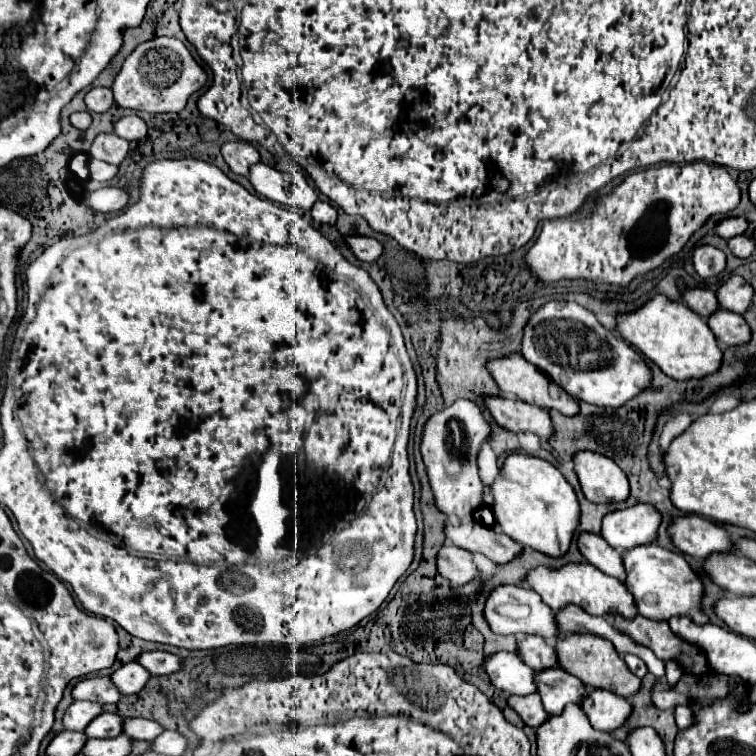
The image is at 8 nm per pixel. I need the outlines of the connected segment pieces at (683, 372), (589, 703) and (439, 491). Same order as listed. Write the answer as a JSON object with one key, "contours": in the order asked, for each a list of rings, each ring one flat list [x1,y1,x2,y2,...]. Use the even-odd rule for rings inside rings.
{"contours":[[[655,295,643,307,631,313,617,313,615,331,673,379,699,379,717,371,721,365,721,349,707,321,687,305,671,301,665,295]],[[591,689,581,701,581,709,589,717,591,725,599,731,613,731,621,727,631,713,631,703,625,697,617,697,607,689]],[[459,399,451,407,433,413,423,427,421,455,427,467,429,483,435,493,435,503,443,513,455,513,459,517,471,515,481,505,483,485,477,473,477,451,479,445,489,437,489,423,483,409,473,401]]]}

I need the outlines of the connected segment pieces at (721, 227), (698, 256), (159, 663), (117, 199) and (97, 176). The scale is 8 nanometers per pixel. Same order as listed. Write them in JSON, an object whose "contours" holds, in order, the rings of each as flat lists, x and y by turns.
{"contours":[[[725,217,715,225,715,233,723,239,741,235,741,233,745,233,745,229,747,229,747,219,745,217]],[[699,245,693,249,693,267,703,279,715,277,725,267,725,253,713,245]],[[149,651,141,653,135,661,139,661,151,675,169,675,179,669,181,659,177,655,165,653,165,651]],[[103,187,99,191,93,191,87,201,93,207,93,211,113,213,129,203,129,193,121,187]],[[91,159,89,161,89,177,93,181,101,181,101,183,107,183,111,181,115,175,117,175,117,167,111,165,111,163,103,163,99,159]]]}

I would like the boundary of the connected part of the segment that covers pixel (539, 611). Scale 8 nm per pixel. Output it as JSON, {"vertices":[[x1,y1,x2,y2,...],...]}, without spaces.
{"vertices":[[499,585,491,589,485,599,483,615,493,633,501,633,501,635,535,633,535,635,541,635,543,639,557,637,557,625,555,625,553,611,547,609,547,605,543,605,543,601,537,597,533,589,527,589,523,585]]}

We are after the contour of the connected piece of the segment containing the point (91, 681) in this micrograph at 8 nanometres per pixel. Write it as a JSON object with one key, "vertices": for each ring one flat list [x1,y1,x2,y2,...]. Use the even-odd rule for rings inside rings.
{"vertices":[[89,677,79,681,73,689,71,689,73,699,87,699,87,701,95,701,95,703,117,703,119,701,119,691,111,685,109,677]]}

